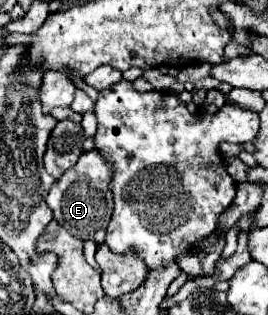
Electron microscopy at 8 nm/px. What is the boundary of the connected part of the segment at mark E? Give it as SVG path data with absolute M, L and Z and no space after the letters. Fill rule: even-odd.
M89 151L79 157L75 167L67 169L51 187L47 195L47 205L53 211L53 219L63 225L73 237L77 239L91 239L95 243L103 243L107 223L111 221L113 211L113 195L109 191L111 181L111 167L103 163L99 151Z

